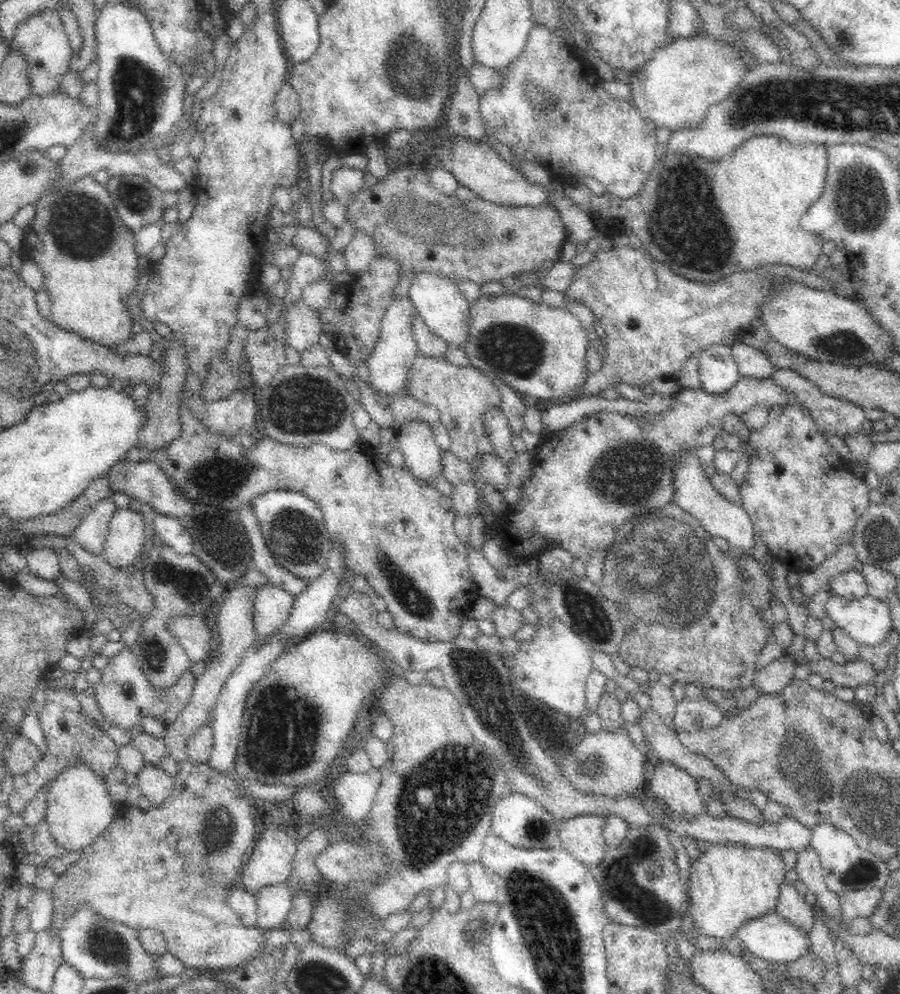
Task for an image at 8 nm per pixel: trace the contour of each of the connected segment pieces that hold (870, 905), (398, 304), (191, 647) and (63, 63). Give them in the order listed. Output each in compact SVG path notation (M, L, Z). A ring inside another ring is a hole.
M869 889L866 891L848 892L840 899L843 920L851 923L858 918L872 918L882 902L882 891Z
M398 295L387 308L382 320L381 334L373 356L367 365L370 370L371 383L364 386L373 390L382 391L384 396L394 396L406 384L414 362L419 358L419 347L414 337L413 327L419 315L416 305L409 295Z
M176 618L174 624L168 624L168 628L174 638L180 639L192 664L210 661L212 634L202 618Z
M38 12L26 17L16 29L14 36L7 42L11 50L21 52L26 63L30 94L33 98L44 100L48 96L58 96L62 93L64 76L71 72L70 64L74 58L74 49L70 47L68 36L62 19L58 13Z

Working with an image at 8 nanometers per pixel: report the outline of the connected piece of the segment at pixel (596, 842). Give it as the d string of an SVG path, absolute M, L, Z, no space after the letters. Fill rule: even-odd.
M578 816L559 821L559 848L580 861L584 867L596 869L603 860L605 843L602 835L604 817Z

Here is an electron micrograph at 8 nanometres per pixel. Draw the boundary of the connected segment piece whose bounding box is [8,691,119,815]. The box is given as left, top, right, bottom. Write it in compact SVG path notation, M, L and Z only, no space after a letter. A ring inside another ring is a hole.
M46 691L46 704L39 714L41 728L47 738L47 747L49 755L44 760L39 758L36 768L24 776L15 776L13 780L13 790L8 805L12 813L22 815L28 809L30 802L37 796L38 790L42 785L48 785L53 782L55 776L70 766L74 761L82 759L86 761L102 777L113 775L113 770L118 762L119 746L114 739L89 724L88 717L84 716L81 704L75 699L70 691Z

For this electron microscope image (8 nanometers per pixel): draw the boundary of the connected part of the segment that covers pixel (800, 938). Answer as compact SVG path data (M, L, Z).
M777 911L770 912L768 916L762 916L760 920L750 920L740 932L737 933L738 945L748 952L754 954L756 958L764 960L769 964L781 964L790 966L792 962L798 962L806 956L814 956L813 944L810 941L809 933L798 929L782 918Z

